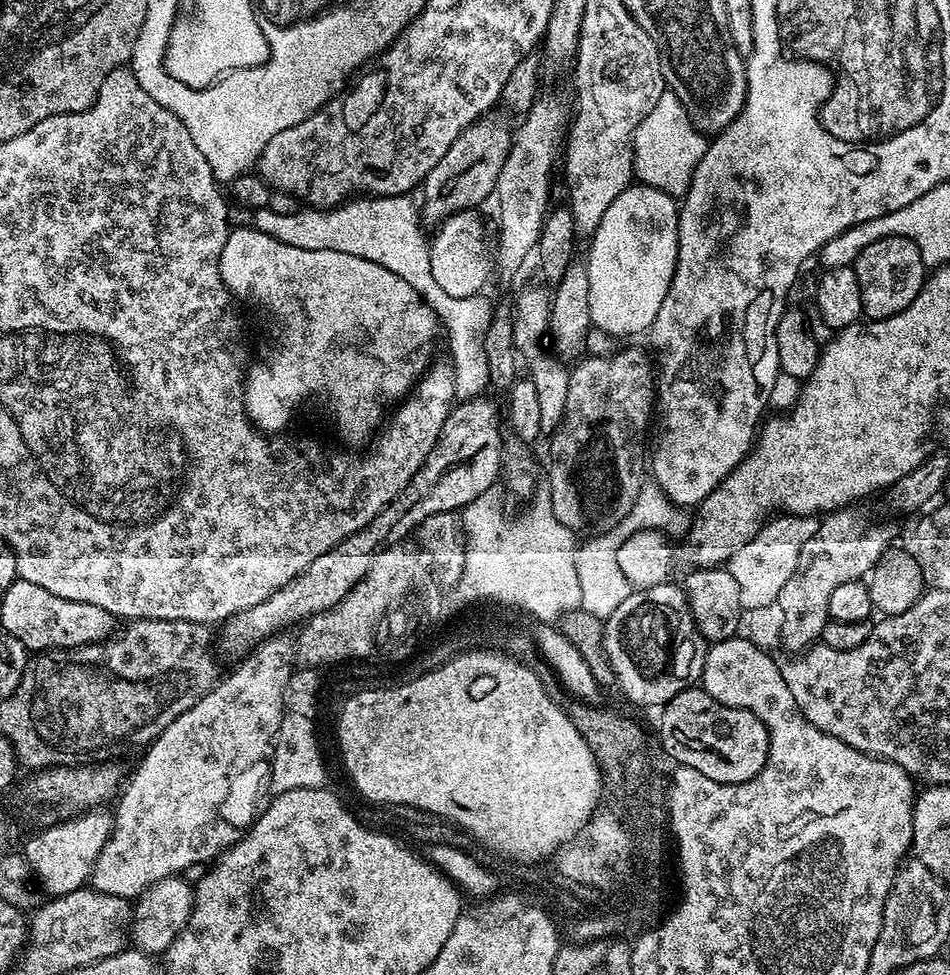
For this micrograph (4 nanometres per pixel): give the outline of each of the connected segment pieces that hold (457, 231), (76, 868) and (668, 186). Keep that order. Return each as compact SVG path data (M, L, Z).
M469 210L466 212L455 212L454 215L446 217L444 220L440 221L438 227L435 229L436 237L432 236L430 240L430 247L428 253L430 254L430 270L434 274L434 282L438 282L438 286L442 286L442 290L446 290L446 294L450 294L454 298L466 298L467 296L475 296L477 294L483 293L485 290L484 283L488 280L488 275L492 276L494 272L494 256L490 251L490 244L488 248L488 236L484 233L484 224L480 221L481 213L476 210Z
M93 810L75 816L72 820L61 820L59 824L41 827L37 836L30 837L22 847L22 855L26 858L29 873L34 877L39 891L54 897L85 887L98 854L102 854L102 846L106 846L110 838L113 823L109 813L107 816L104 810Z
M665 94L632 136L635 179L673 198L683 198L692 185L692 175L704 156L705 147L705 137L685 114L682 102L676 96Z

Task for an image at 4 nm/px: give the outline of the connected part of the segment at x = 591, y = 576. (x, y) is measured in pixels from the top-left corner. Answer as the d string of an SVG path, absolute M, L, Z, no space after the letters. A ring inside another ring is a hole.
M645 483L641 487L638 498L634 498L634 506L630 506L630 514L626 514L626 518L622 518L620 524L608 532L601 532L585 539L588 541L585 544L583 541L577 547L576 564L581 591L579 611L607 618L629 603L634 589L628 583L626 574L622 574L616 557L617 550L628 536L633 536L636 532L657 532L668 538L673 538L672 536L684 538L687 537L692 521L693 517L689 509L681 508L680 505L674 503L661 488L656 487L655 483Z

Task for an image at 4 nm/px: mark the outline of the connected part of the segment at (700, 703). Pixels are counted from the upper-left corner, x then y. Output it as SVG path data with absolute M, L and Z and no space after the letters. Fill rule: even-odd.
M689 686L683 688L674 698L670 698L667 704L663 705L658 712L660 730L658 737L663 755L670 759L677 760L677 765L698 770L698 774L706 774L719 784L741 784L750 782L766 766L768 757L768 731L766 726L750 710L731 708L706 694L703 687Z

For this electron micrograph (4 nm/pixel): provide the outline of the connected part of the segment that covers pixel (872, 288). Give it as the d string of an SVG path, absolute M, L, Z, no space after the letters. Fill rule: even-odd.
M901 236L870 242L870 246L858 254L854 267L858 274L858 290L862 290L862 313L869 321L885 320L906 310L926 279L926 266L918 246Z

